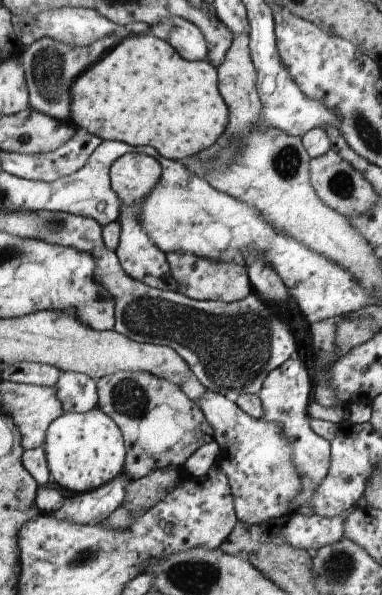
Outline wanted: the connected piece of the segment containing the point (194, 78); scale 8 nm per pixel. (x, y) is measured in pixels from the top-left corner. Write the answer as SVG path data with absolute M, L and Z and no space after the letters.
M154 35L126 36L118 45L114 46L114 49L110 50L110 53L102 56L96 64L91 65L81 76L78 76L73 81L70 122L78 129L84 127L90 134L97 135L103 140L118 140L134 147L153 146L162 157L172 161L180 161L184 157L196 156L198 152L209 148L220 139L228 127L229 106L221 93L219 81L220 77L218 77L217 68L207 59L196 61L187 60L178 53L178 50L173 45L170 45L170 42L157 38Z

